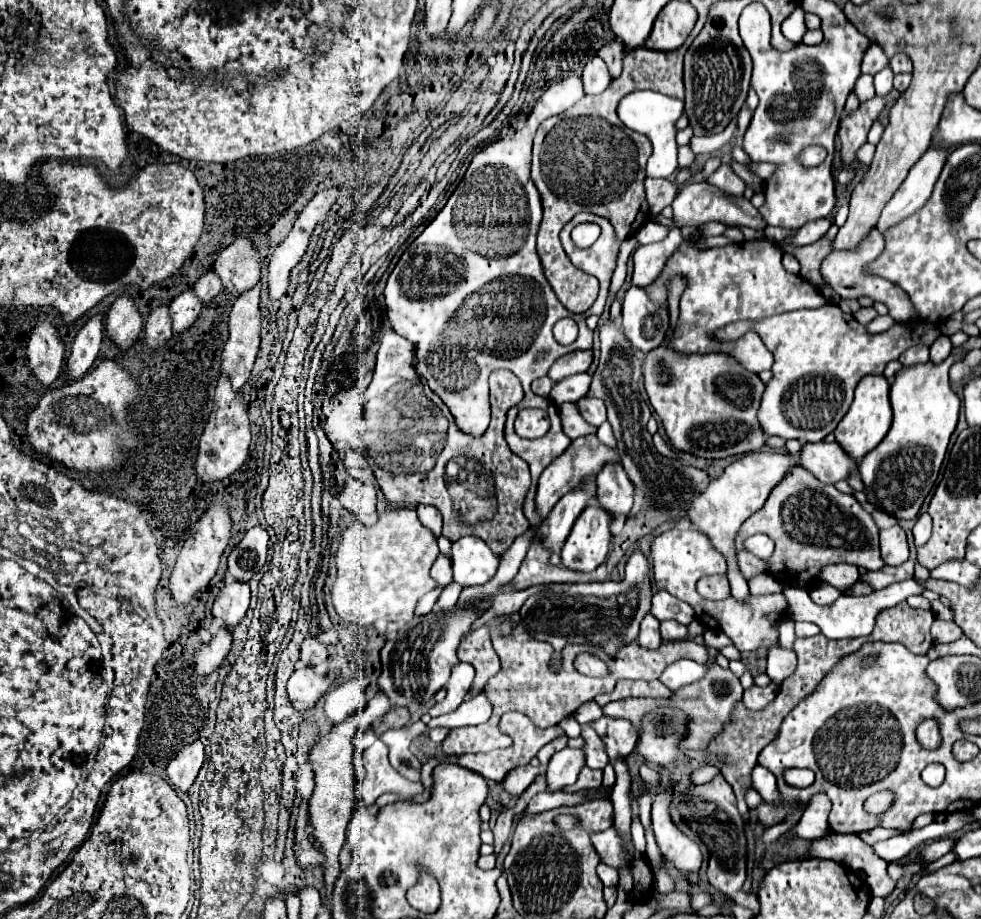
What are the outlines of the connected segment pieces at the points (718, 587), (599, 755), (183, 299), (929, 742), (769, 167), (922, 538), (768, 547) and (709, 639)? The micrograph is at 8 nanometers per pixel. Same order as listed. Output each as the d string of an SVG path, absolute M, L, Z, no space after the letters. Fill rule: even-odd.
M712 575L712 577L702 577L696 585L698 593L704 599L726 599L730 597L730 583L726 575Z
M584 725L582 737L586 739L586 745L582 747L586 753L586 765L590 769L604 769L610 763L610 757L606 753L606 745L600 739L600 735L594 729L590 729L588 725Z
M188 287L184 289L172 303L170 303L170 313L172 313L172 321L174 321L174 333L182 333L184 329L188 329L194 319L200 315L202 303L196 297L194 289Z
M924 719L916 729L916 739L924 749L930 749L930 751L938 749L942 735L940 735L936 719Z
M754 163L748 164L747 167L762 180L767 180L776 170L776 165L770 163Z
M922 513L922 515L916 519L916 525L914 525L912 533L914 533L914 543L916 543L916 547L922 547L922 545L928 543L928 539L930 539L932 535L932 519L930 519L928 513Z
M754 535L754 537L746 539L744 545L748 547L748 551L752 551L760 559L768 559L768 555L772 555L772 547L774 547L772 539L768 539L766 535Z
M708 629L708 631L704 633L704 645L706 645L708 649L720 649L720 647L724 647L724 645L730 645L730 639L724 637L720 631Z

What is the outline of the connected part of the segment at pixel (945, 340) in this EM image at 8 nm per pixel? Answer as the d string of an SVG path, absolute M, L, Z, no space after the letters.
M940 335L932 345L930 345L930 361L934 363L940 363L944 361L952 351L952 343L950 343L950 337L946 335Z

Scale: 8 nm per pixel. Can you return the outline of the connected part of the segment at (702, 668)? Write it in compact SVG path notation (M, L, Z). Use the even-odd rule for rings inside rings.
M680 659L680 661L672 663L670 667L666 667L666 671L662 673L660 681L662 681L668 689L676 691L676 689L680 689L682 685L688 685L688 683L698 681L702 675L706 675L706 671L708 671L706 665L698 665L698 663L690 661L690 659Z

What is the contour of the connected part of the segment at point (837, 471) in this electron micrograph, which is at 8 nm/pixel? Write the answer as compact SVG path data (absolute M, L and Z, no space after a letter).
M834 441L834 443L806 443L800 451L800 465L808 469L822 483L846 481L856 469L856 461Z

